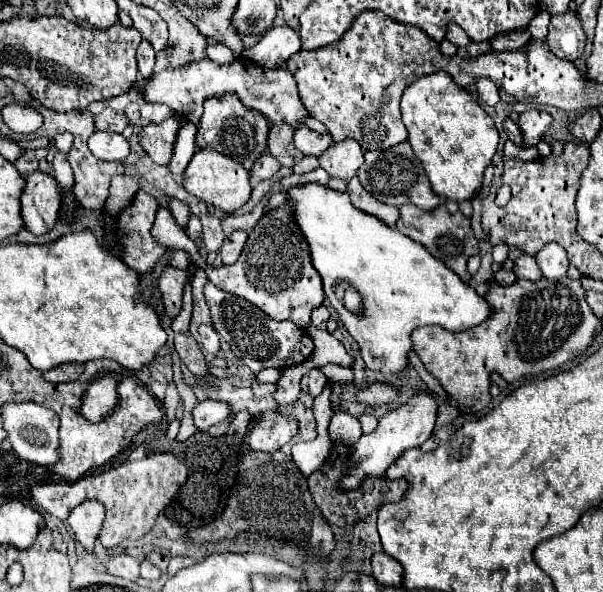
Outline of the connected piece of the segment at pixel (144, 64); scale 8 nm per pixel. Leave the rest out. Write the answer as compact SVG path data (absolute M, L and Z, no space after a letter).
M141 40L139 48L137 48L137 62L139 62L139 72L143 76L151 76L153 74L153 66L155 66L155 50L151 48L151 44L147 40Z

